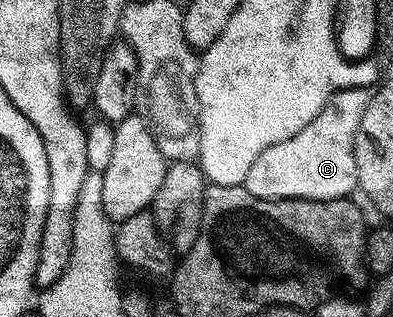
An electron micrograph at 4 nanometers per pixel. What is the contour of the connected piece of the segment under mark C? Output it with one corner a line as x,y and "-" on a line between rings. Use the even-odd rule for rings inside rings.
364,88
338,90
328,103
290,140
274,144
250,164
246,180
242,183
250,196
266,200
275,198
305,198
325,202
331,198
347,198
357,189
354,140
362,124
362,112
370,97

